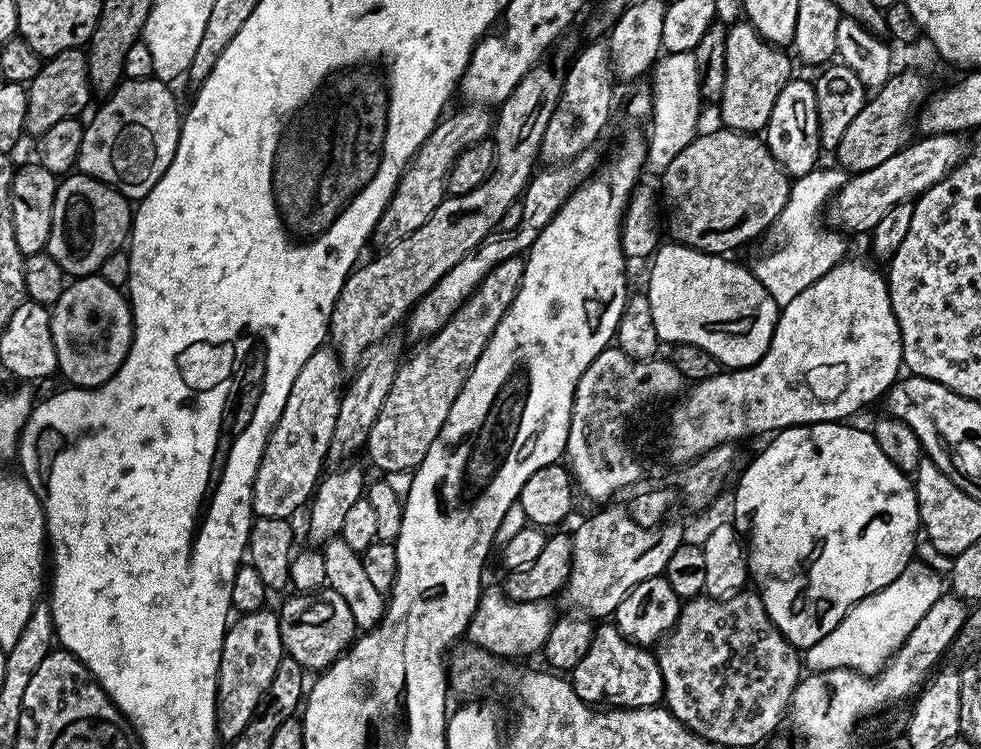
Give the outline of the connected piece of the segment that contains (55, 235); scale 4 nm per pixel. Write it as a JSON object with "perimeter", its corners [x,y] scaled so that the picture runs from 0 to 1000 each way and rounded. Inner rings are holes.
{"perimeter":[[[69,232],[58,244],[55,291],[48,338],[70,370],[101,364],[112,339],[129,327],[135,307],[136,274],[119,251],[85,232]]]}

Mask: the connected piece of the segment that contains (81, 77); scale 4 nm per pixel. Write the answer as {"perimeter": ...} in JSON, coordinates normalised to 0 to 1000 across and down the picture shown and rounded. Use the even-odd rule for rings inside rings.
{"perimeter":[[[85,63],[63,67],[63,72],[46,79],[39,104],[28,113],[29,140],[27,142],[25,178],[40,184],[51,174],[51,168],[64,160],[76,160],[90,144],[96,130],[96,113],[90,101],[90,76]]]}

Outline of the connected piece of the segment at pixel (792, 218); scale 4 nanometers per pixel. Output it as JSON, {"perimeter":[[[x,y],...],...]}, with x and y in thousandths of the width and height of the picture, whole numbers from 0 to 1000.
{"perimeter":[[[834,222],[829,230],[812,235],[806,242],[807,256],[803,262],[803,272],[781,312],[788,331],[766,354],[773,377],[777,377],[785,398],[789,398],[792,413],[800,411],[807,399],[813,398],[813,393],[818,393],[818,387],[830,382],[830,377],[834,377],[838,366],[850,360],[850,355],[861,346],[863,338],[860,336],[864,331],[863,323],[859,320],[861,316],[842,302],[838,292],[842,274],[860,246],[862,231],[855,222],[840,223]]]}

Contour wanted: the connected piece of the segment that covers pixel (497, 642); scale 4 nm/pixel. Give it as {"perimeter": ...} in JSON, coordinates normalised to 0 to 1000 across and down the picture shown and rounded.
{"perimeter":[[[496,778],[490,786],[488,806],[477,833],[476,856],[482,864],[493,866],[511,880],[530,879],[544,872],[547,874],[554,866],[567,824],[567,814],[563,809],[557,801],[519,801],[511,781]]]}

